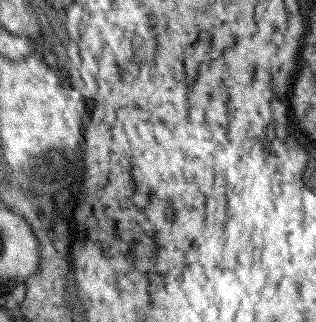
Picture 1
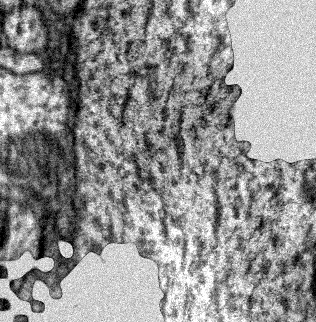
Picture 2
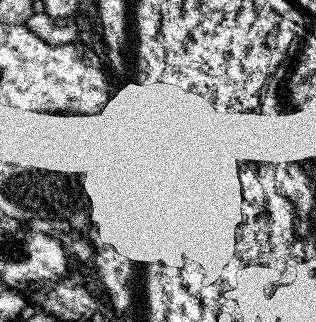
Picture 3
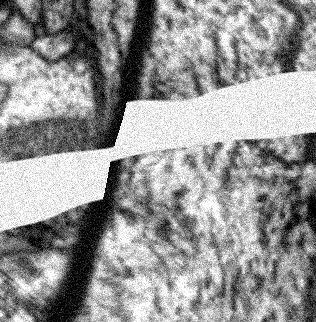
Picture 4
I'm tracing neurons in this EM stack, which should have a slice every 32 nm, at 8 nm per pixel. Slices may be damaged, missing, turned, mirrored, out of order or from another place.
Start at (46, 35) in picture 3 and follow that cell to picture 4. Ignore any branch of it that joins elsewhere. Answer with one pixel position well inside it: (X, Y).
(54, 48)

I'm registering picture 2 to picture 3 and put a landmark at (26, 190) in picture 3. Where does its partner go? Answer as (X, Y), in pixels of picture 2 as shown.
(6, 156)

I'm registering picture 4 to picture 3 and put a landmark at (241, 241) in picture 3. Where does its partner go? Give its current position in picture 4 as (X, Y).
(246, 227)

